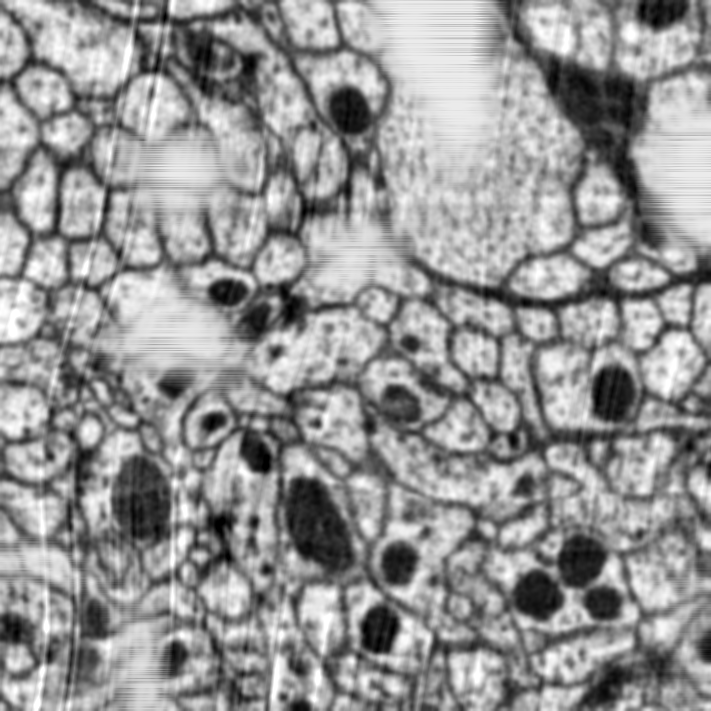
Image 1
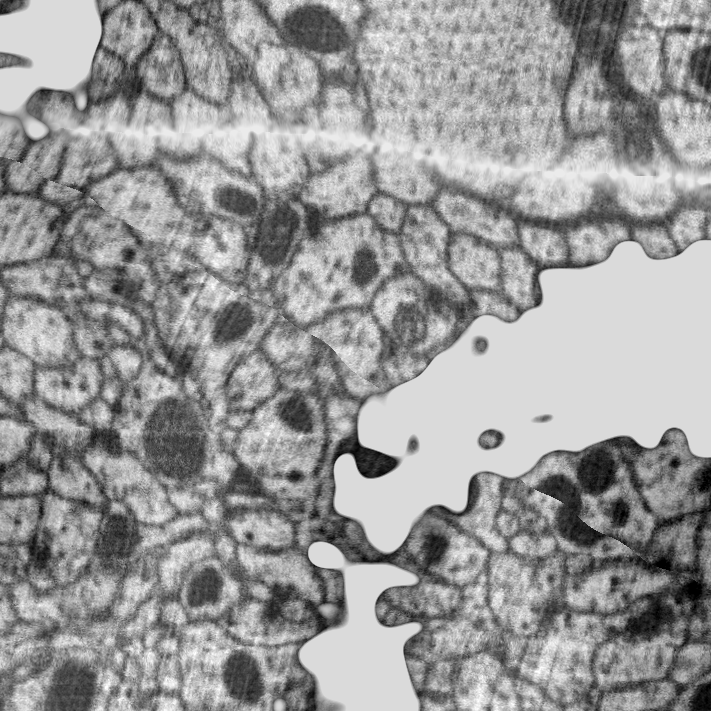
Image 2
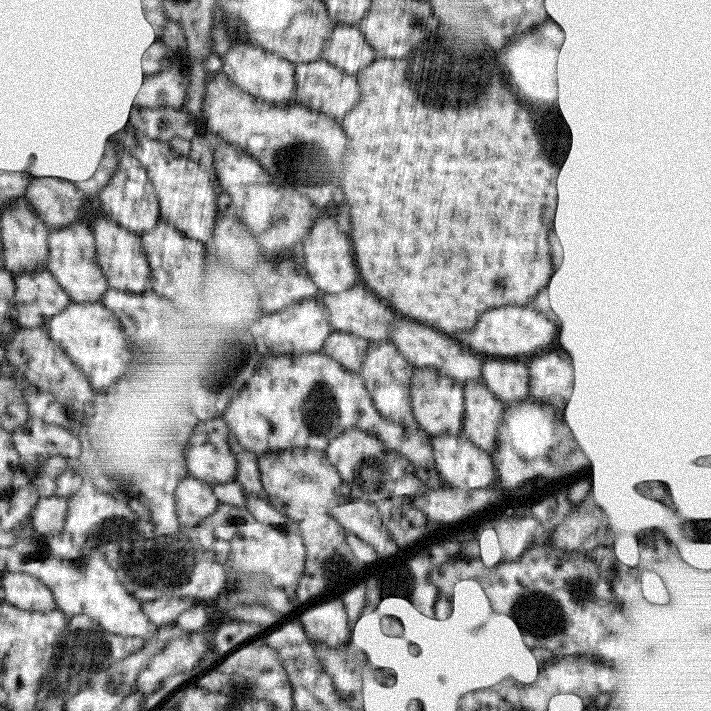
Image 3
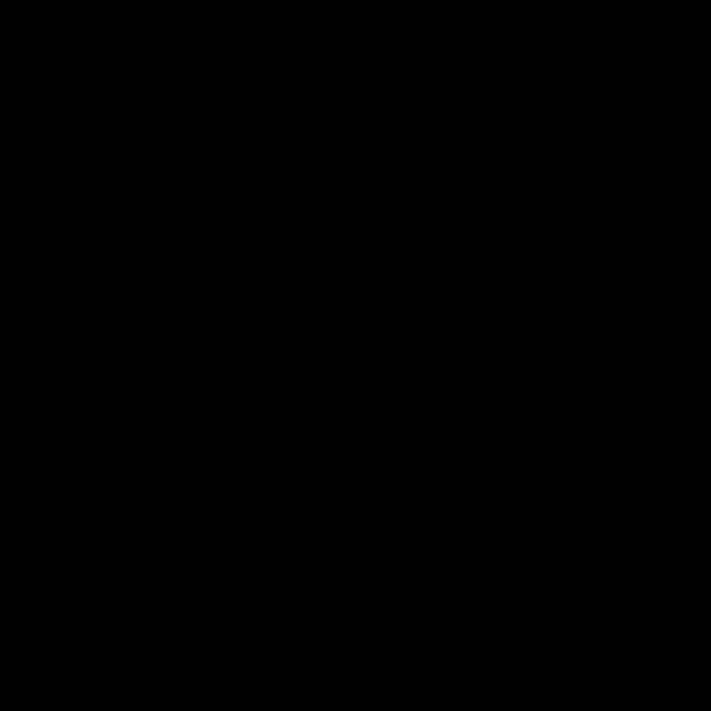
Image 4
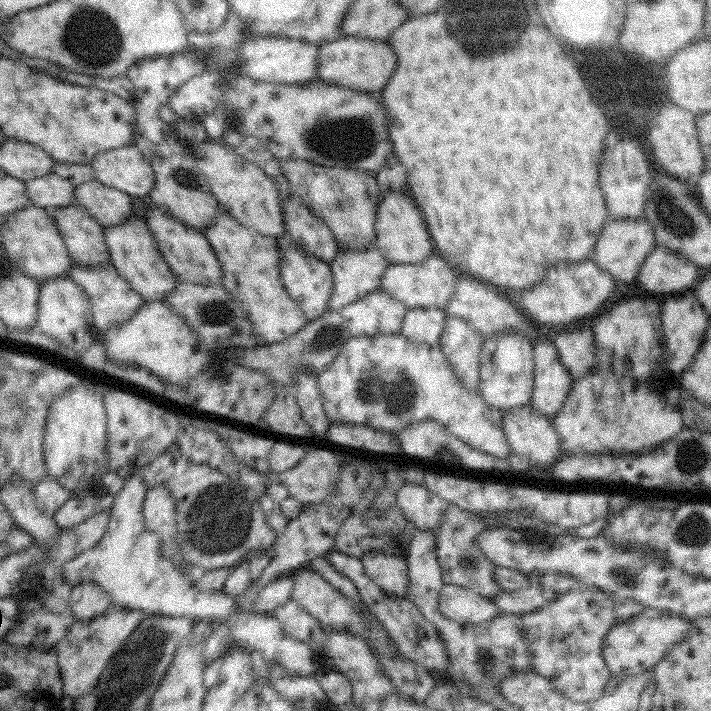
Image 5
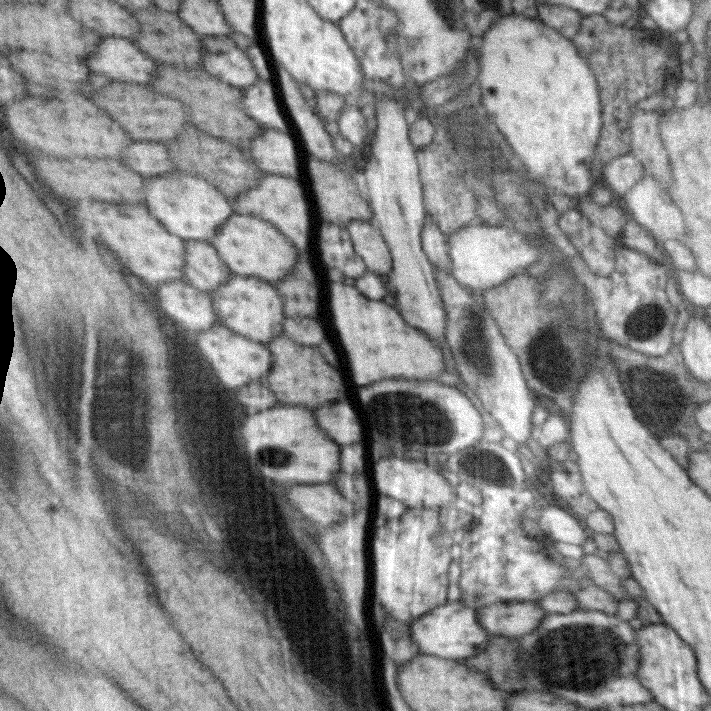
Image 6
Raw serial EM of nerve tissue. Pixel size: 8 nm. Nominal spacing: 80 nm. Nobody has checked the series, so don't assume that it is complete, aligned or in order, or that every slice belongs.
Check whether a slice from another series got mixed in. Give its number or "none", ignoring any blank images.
6

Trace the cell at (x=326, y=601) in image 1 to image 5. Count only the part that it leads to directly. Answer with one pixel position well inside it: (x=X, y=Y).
(x=389, y=572)

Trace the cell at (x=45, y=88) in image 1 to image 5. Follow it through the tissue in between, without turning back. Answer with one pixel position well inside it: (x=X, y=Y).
(x=22, y=160)

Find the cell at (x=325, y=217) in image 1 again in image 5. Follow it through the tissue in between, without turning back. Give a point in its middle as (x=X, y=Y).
(x=354, y=275)

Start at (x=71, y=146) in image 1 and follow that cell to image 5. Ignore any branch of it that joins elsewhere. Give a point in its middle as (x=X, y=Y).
(x=52, y=192)

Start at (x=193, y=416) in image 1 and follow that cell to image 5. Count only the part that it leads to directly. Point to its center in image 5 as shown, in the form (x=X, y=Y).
(x=284, y=457)

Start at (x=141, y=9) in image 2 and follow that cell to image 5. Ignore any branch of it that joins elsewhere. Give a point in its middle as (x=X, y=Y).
(x=123, y=169)

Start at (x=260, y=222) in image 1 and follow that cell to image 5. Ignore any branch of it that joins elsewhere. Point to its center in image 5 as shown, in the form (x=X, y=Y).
(x=248, y=257)

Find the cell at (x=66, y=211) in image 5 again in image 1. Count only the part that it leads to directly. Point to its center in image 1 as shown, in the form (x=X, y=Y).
(x=83, y=202)

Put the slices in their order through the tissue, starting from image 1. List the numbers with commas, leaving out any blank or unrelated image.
1, 2, 3, 5

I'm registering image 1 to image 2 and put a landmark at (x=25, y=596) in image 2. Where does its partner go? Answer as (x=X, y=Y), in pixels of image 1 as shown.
(x=3, y=681)

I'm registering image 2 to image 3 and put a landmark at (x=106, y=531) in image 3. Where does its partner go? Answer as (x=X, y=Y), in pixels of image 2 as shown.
(x=164, y=413)

